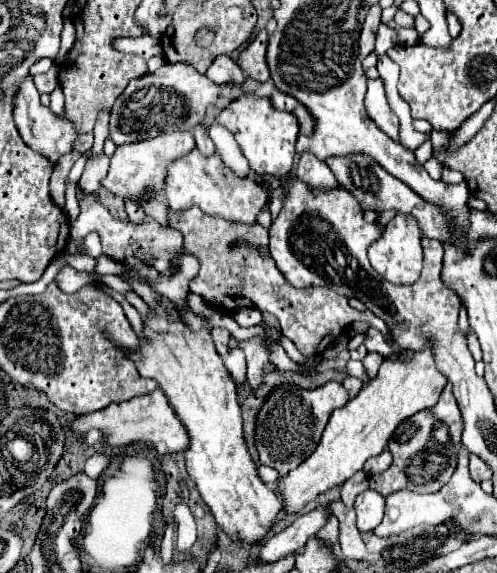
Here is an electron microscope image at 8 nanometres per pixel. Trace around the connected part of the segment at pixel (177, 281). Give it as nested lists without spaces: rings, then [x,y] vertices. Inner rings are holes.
[[[92,194],[80,196],[80,216],[70,224],[70,236],[86,236],[88,232],[98,232],[102,242],[102,252],[112,258],[114,262],[120,262],[130,274],[138,274],[146,280],[146,284],[156,290],[158,294],[172,300],[178,308],[186,308],[186,298],[190,292],[190,280],[198,274],[200,264],[198,260],[184,250],[182,234],[170,226],[158,224],[154,218],[144,216],[140,224],[134,224],[130,220],[118,220],[112,218],[108,209],[98,204]]]

